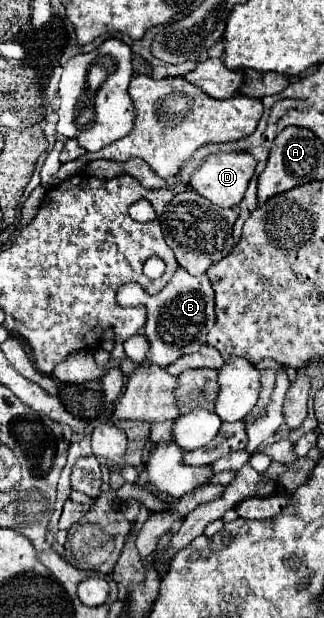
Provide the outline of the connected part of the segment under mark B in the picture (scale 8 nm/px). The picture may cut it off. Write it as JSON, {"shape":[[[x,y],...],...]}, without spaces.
{"shape":[[[182,267],[172,275],[170,283],[154,297],[146,295],[136,283],[126,283],[118,291],[120,305],[146,305],[148,321],[146,321],[146,337],[150,341],[150,353],[144,363],[156,363],[160,367],[168,367],[176,359],[188,353],[196,353],[204,343],[210,327],[214,325],[214,289],[208,275],[190,275]]]}

